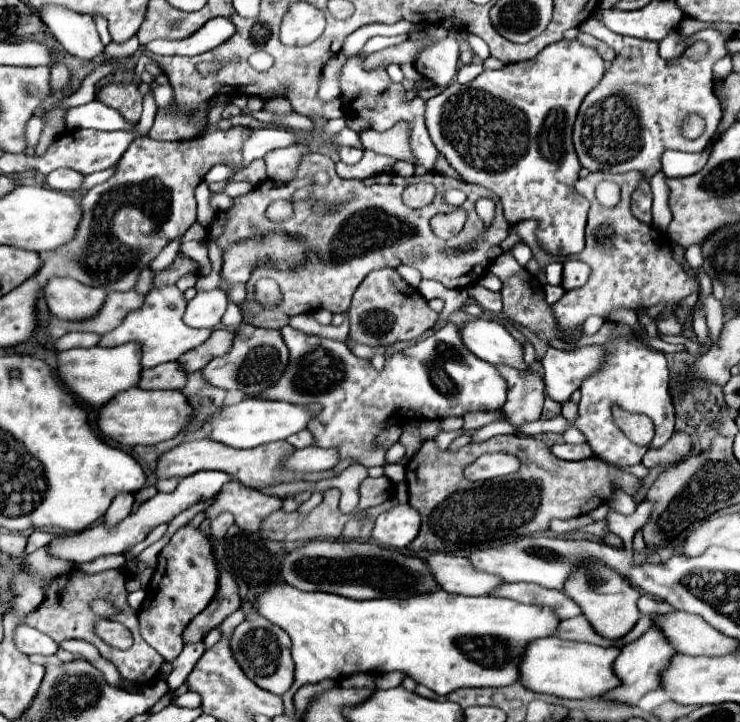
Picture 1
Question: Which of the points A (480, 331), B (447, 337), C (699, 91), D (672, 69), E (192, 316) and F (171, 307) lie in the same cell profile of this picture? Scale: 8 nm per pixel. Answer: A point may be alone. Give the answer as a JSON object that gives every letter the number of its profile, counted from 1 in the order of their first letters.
{"A":1,"B":2,"C":3,"D":3,"E":4,"F":5}

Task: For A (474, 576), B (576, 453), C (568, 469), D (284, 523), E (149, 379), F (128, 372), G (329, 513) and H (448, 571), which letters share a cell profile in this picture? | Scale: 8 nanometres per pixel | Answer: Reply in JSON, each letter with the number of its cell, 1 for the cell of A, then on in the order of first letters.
{"A":1,"B":2,"C":3,"D":4,"E":5,"F":6,"G":4,"H":1}

